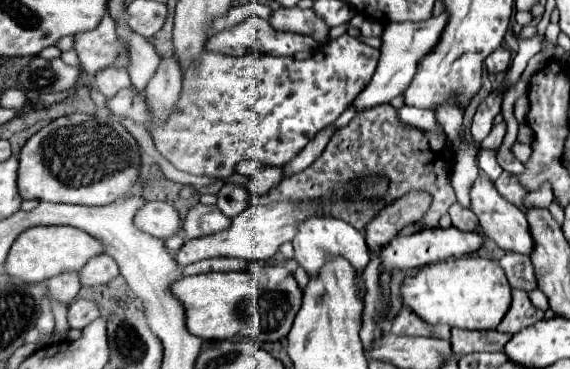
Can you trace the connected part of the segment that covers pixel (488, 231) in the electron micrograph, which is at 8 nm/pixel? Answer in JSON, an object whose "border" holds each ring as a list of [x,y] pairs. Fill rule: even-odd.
{"border":[[[479,176],[473,186],[471,186],[471,210],[477,214],[479,224],[485,232],[487,238],[491,238],[499,248],[519,252],[519,254],[529,254],[533,250],[533,238],[529,232],[529,224],[525,218],[525,212],[519,210],[515,204],[507,202],[495,188],[495,184],[489,178]]]}

